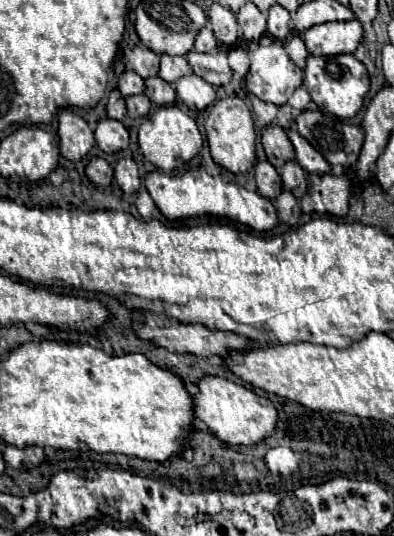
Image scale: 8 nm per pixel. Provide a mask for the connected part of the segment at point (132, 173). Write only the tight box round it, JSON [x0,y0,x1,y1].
[114,158,140,194]

